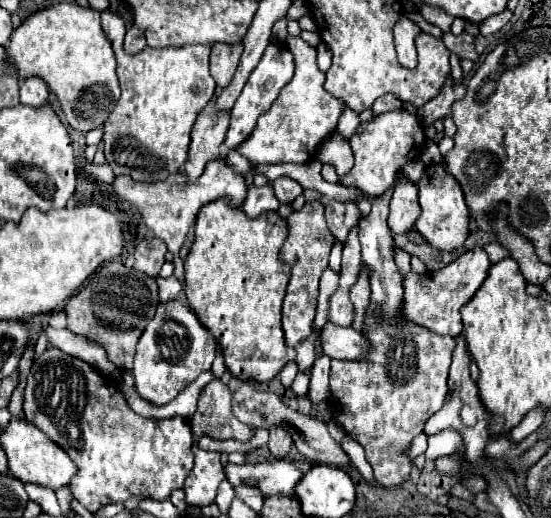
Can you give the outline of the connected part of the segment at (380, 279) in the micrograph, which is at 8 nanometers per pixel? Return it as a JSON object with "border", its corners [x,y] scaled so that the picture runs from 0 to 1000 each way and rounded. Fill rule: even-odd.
{"border":[[[710,363],[677,386],[673,409],[652,429],[659,514],[666,517],[673,552],[673,583],[655,637],[670,660],[670,676],[659,695],[601,695],[599,759],[608,811],[659,861],[681,931],[691,938],[724,938],[746,915],[750,896],[739,880],[746,849],[768,834],[775,807],[811,768],[811,722],[826,656],[797,649],[771,629],[753,629],[753,622],[739,622],[724,606],[731,595],[731,529],[717,510],[717,467],[702,440],[706,382]],[[681,595],[691,595],[691,614],[681,610]]]}

